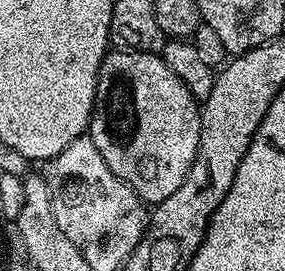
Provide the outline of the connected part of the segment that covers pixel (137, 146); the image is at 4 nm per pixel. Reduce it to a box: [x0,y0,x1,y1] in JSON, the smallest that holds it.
[89,49,201,204]

